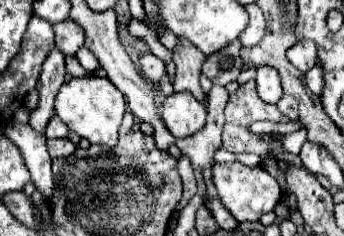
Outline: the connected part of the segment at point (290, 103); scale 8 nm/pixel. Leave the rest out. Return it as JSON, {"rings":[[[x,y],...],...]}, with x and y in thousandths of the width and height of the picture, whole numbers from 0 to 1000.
{"rings":[[[823,398],[823,415],[805,432],[805,449],[811,449],[811,466],[840,500],[840,508],[863,508],[863,492],[869,492],[869,466],[863,466],[863,424],[852,415],[852,407],[834,407],[834,398]]]}

